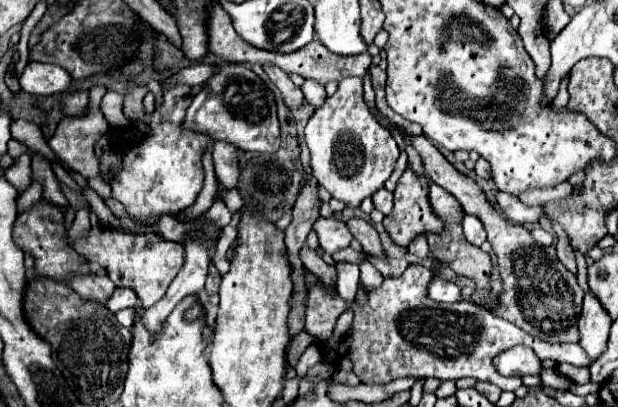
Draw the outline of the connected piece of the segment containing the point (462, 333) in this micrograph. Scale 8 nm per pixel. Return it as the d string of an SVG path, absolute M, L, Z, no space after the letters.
M410 265L400 277L388 277L384 279L384 283L376 289L366 289L368 293L368 305L360 305L354 301L352 311L354 311L354 321L350 325L350 329L340 335L340 339L336 343L332 343L332 335L334 335L334 327L338 317L346 311L346 301L338 295L338 293L330 293L324 287L314 285L314 289L308 289L308 307L306 307L306 333L310 333L314 337L314 343L320 347L320 351L326 355L326 349L332 347L332 351L338 357L344 357L344 349L348 351L348 357L352 361L352 371L358 375L358 379L362 383L370 383L370 385L380 385L380 383L390 383L398 377L436 377L440 381L458 381L462 377L474 377L478 381L488 381L498 385L502 391L516 391L522 381L520 379L510 379L510 377L502 377L494 365L492 359L504 351L510 349L514 345L528 345L540 359L552 359L558 363L570 363L576 367L590 367L590 359L586 357L586 353L582 351L580 345L576 343L546 343L540 341L538 337L532 337L528 333L524 333L522 329L518 329L514 323L504 321L500 317L496 317L492 311L488 311L482 305L474 305L474 303L466 303L466 301L458 301L458 303L436 303L432 299L428 299L428 281L430 281L430 269L422 267L422 265Z

